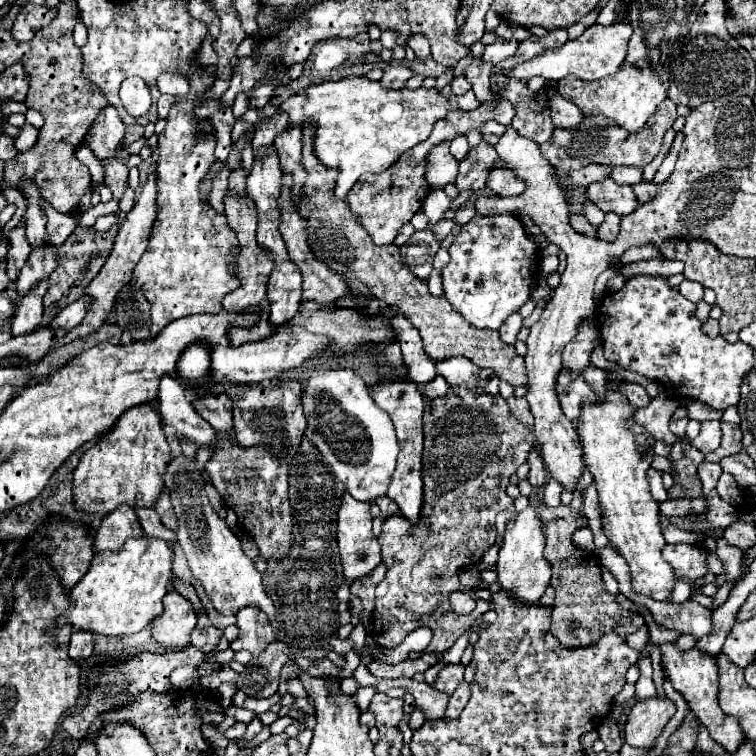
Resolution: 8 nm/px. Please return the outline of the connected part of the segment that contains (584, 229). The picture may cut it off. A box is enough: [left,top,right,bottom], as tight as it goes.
[571,213,597,237]

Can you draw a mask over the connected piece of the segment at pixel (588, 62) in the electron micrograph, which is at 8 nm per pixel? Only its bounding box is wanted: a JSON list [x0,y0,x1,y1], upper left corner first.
[507,21,631,81]

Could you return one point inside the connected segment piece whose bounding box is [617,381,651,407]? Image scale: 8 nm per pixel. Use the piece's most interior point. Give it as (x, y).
(637, 395)

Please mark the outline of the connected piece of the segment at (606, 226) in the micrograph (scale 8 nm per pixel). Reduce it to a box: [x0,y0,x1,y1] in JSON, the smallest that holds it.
[599,213,621,243]

